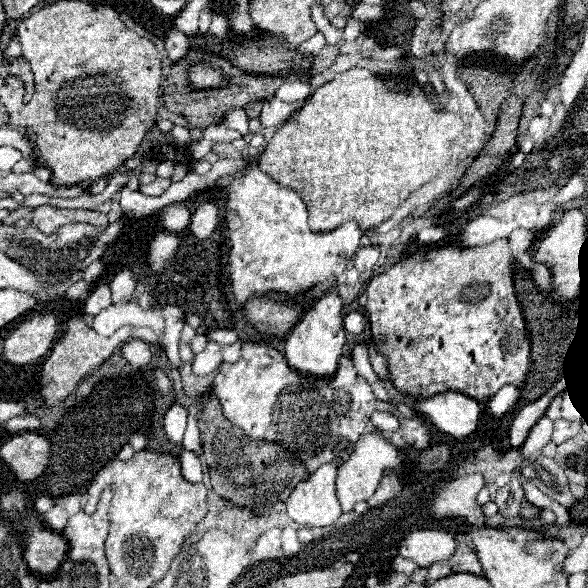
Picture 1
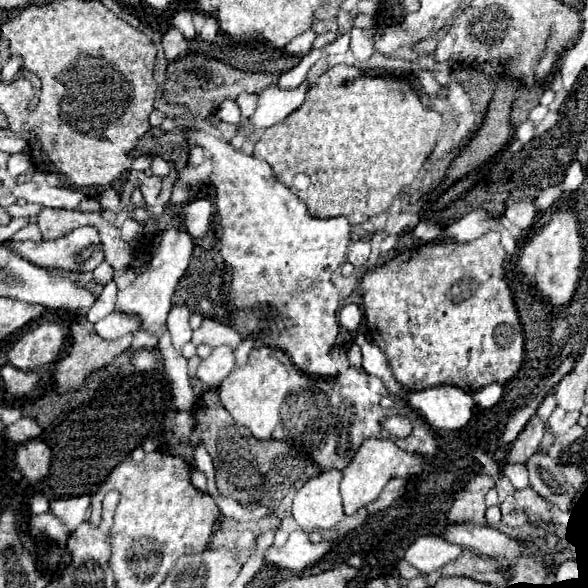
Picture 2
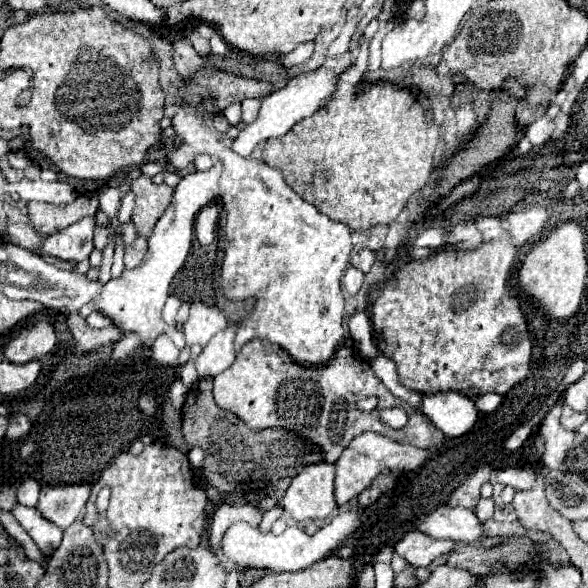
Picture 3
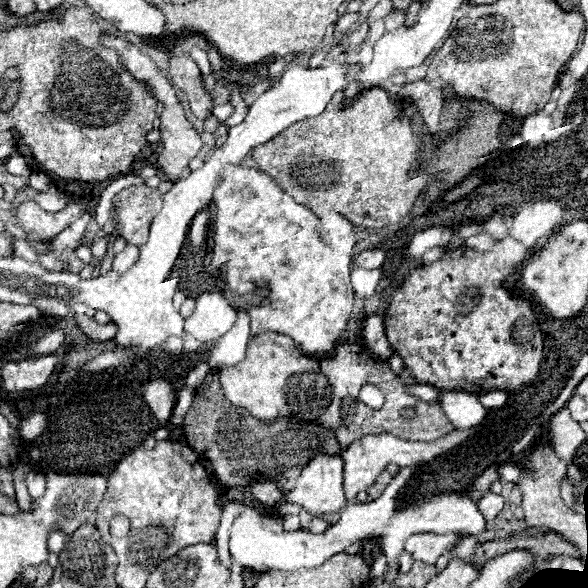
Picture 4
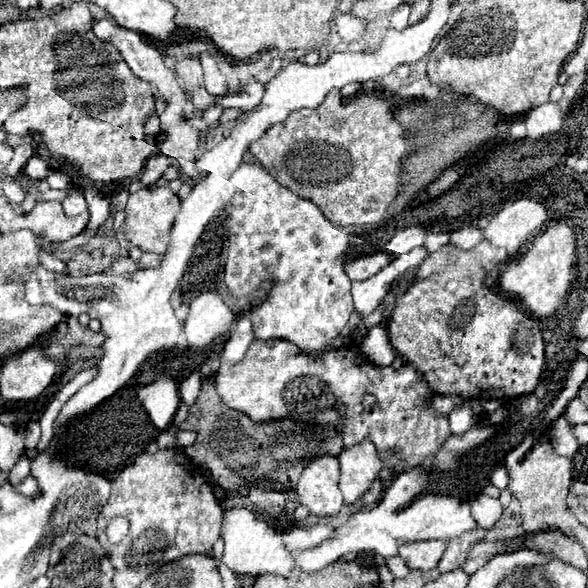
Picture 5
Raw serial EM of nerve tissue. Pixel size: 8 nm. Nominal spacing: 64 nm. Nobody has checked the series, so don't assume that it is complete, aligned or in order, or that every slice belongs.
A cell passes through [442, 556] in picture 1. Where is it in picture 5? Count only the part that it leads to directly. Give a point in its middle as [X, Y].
[422, 556]

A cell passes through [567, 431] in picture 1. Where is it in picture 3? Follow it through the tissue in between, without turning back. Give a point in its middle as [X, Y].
[571, 421]

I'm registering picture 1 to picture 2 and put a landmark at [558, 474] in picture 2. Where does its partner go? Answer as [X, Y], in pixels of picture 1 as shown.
[564, 480]

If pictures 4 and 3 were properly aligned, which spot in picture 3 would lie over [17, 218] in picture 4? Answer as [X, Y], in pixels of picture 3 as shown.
[26, 215]

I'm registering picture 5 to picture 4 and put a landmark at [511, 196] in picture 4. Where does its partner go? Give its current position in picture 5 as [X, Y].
[494, 195]

